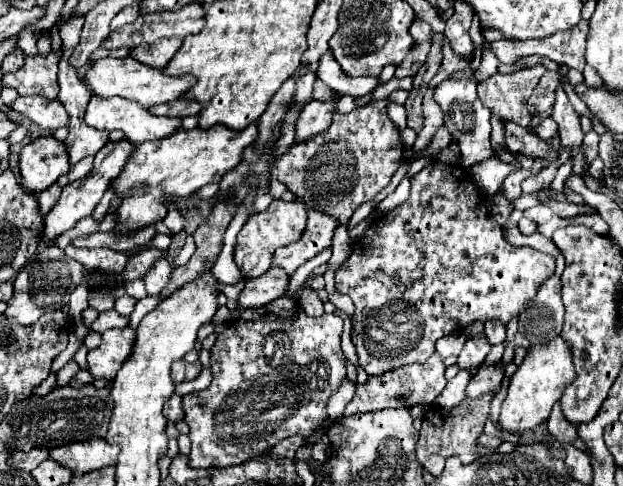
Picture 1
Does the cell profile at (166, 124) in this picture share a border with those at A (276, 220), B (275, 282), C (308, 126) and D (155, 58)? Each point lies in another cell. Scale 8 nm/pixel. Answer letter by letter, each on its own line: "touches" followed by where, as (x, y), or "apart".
A: apart
B: apart
C: apart
D: apart

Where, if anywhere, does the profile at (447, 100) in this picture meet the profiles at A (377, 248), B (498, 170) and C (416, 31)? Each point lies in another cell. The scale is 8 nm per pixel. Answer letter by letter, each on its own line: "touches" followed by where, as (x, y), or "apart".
A: touches (463, 166)
B: touches (481, 161)
C: apart

